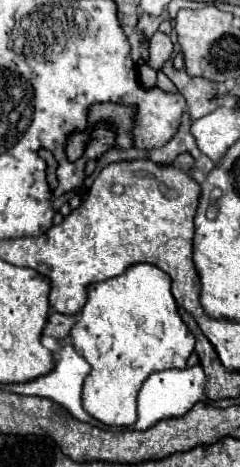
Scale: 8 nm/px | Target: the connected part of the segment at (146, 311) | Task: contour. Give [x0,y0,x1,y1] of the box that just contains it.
[69,263,195,427]

